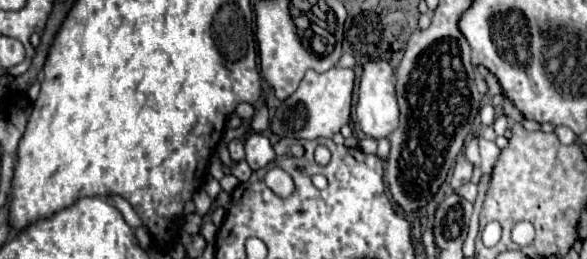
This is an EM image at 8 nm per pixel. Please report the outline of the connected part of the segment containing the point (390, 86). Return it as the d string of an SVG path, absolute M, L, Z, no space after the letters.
M379 60L379 62L367 62L361 84L359 84L359 104L357 104L357 118L359 126L369 138L389 138L391 132L399 128L399 106L395 98L395 76L389 66L389 62Z

